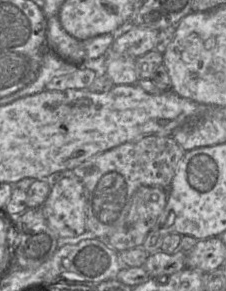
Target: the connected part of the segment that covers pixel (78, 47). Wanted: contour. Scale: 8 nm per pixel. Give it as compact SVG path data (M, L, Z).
M58 16L47 19L46 49L73 65L81 65L86 61L82 40L69 35L61 26Z

